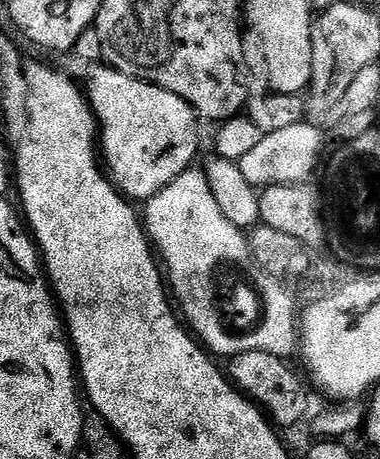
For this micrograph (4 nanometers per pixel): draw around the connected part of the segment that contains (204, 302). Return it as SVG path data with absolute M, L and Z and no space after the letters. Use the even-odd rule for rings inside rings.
M189 167L162 191L149 197L146 208L142 221L155 252L162 258L171 292L174 297L176 292L180 300L179 312L191 332L207 346L220 331L218 316L210 315L214 304L207 282L217 259L236 257L240 251L252 251L245 230L234 227L234 223L222 215L206 175L196 167Z

